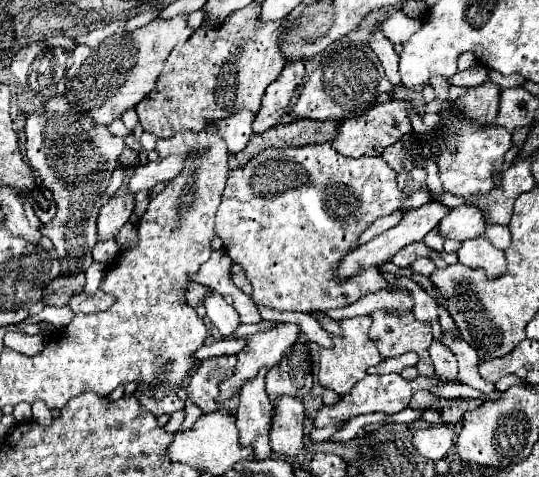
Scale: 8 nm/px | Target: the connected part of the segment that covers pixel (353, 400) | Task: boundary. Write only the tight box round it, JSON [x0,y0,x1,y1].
[314,374,444,428]

